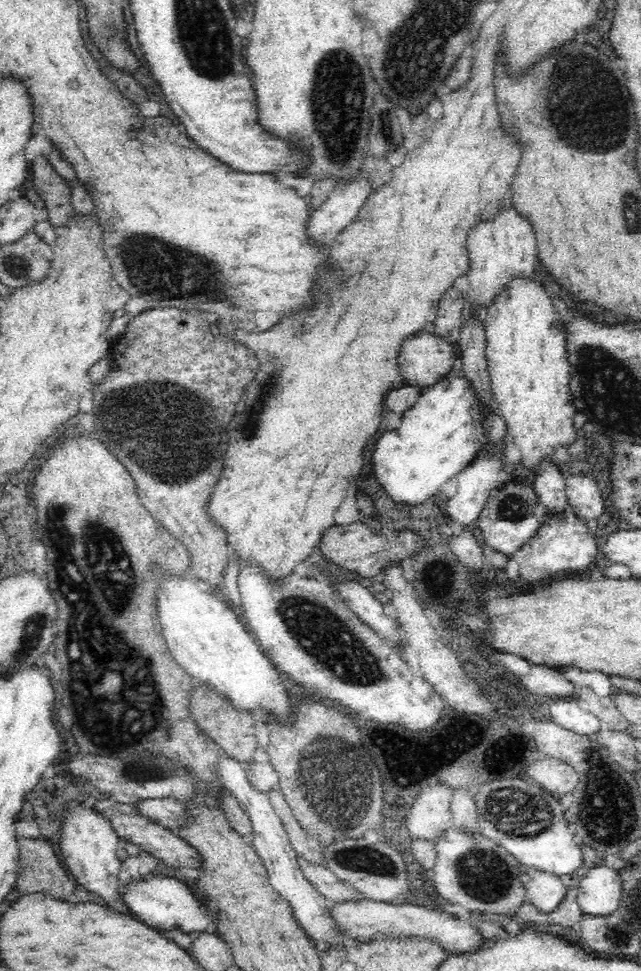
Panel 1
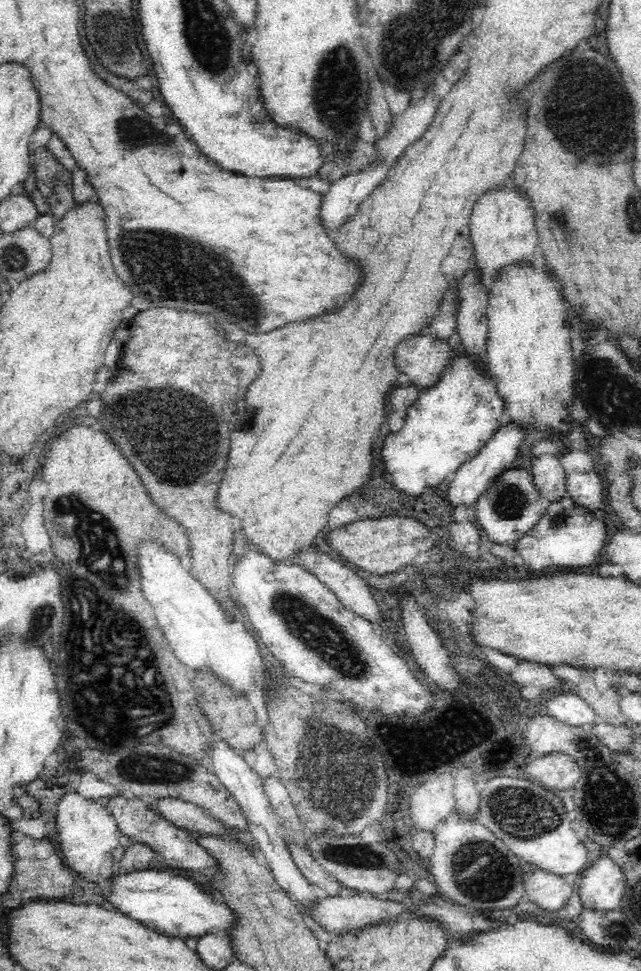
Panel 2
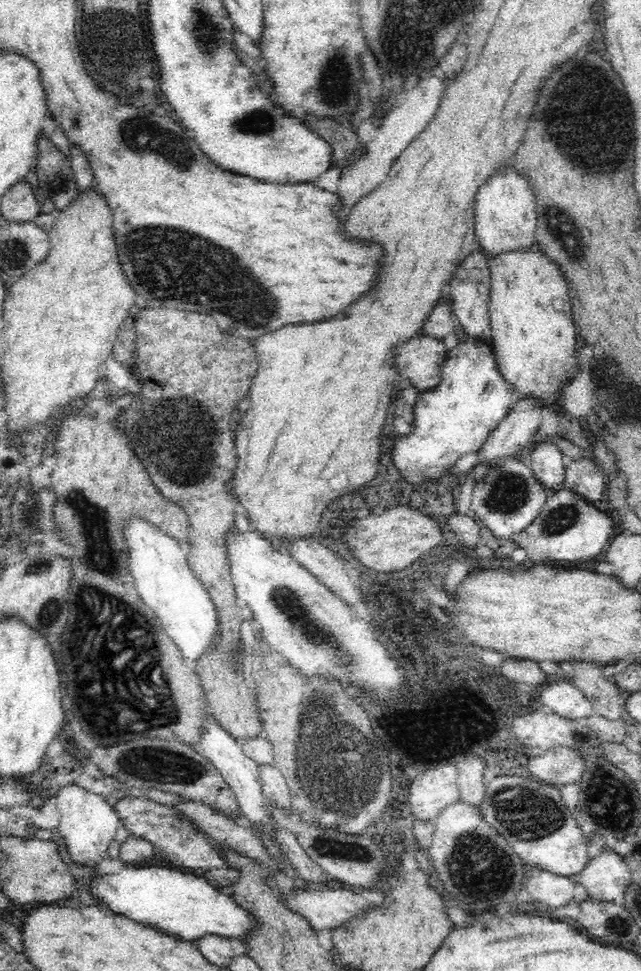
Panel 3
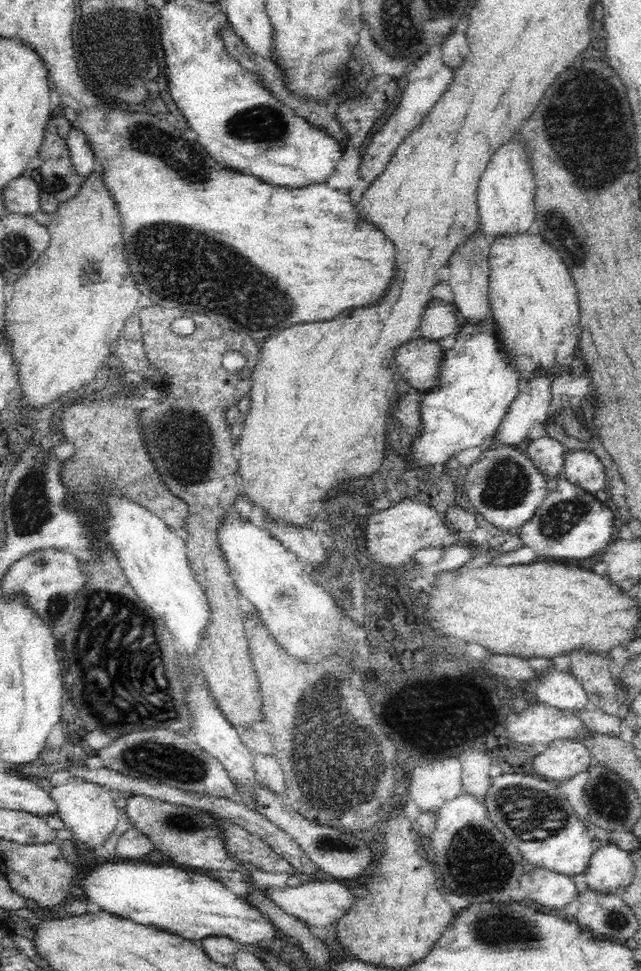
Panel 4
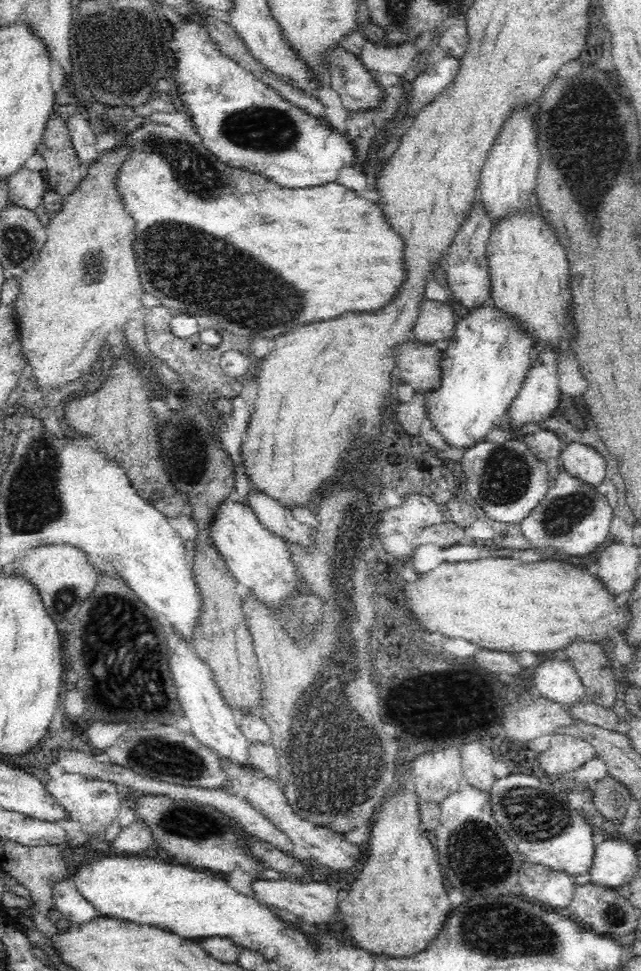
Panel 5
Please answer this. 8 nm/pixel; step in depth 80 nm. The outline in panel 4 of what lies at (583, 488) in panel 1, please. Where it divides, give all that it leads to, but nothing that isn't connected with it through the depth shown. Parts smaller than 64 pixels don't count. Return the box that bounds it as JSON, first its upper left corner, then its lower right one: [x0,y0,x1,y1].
[562,448,608,494]

